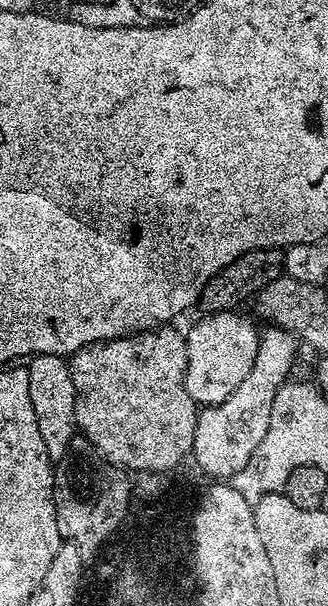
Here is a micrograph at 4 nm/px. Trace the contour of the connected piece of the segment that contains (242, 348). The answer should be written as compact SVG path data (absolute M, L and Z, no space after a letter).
M239 311L208 313L198 319L200 321L191 330L186 330L185 333L187 339L187 370L183 374L185 375L185 387L191 398L195 400L196 406L206 407L229 399L229 395L233 395L237 383L241 383L241 379L245 379L245 375L249 375L249 371L253 367L253 359L257 359L261 333L258 328L255 330L254 323L249 318L242 317Z

